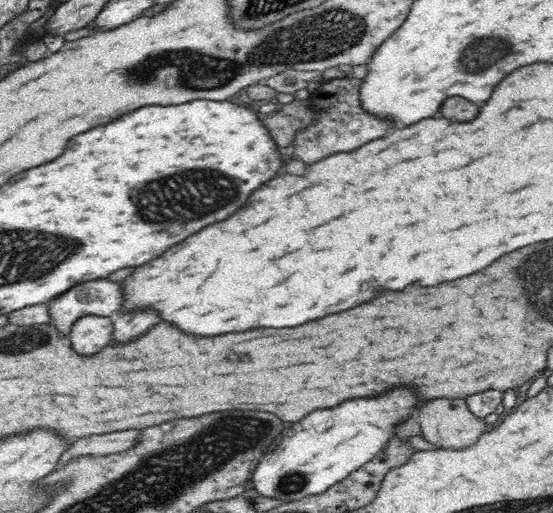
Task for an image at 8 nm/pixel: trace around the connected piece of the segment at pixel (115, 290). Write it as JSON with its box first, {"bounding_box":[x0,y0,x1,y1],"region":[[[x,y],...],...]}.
{"bounding_box":[49,278,121,334],"region":[[[107,278],[87,281],[73,286],[49,302],[49,326],[57,326],[59,332],[69,334],[75,320],[87,314],[111,316],[113,312],[121,310],[121,304],[121,282],[111,282]]]}

